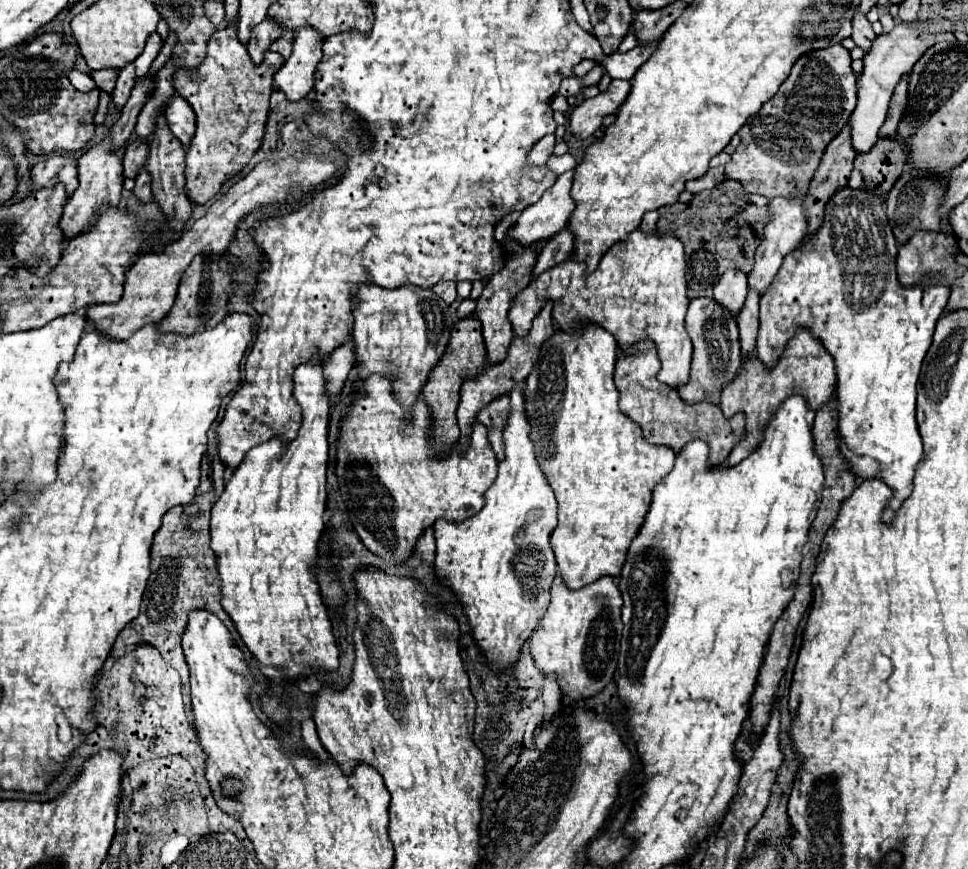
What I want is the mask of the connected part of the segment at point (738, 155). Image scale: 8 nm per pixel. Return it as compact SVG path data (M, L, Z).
M832 44L800 56L776 96L738 130L742 144L726 164L728 178L740 182L746 194L762 194L766 198L788 198L796 192L804 194L824 148L842 130L856 106L856 74L850 62L850 52L842 44Z

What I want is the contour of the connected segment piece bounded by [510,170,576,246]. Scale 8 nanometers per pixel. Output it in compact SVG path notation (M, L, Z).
M568 170L558 176L554 186L542 194L542 198L524 208L516 226L510 230L510 236L516 238L522 246L530 246L538 240L548 240L558 230L566 228L576 202L570 196L574 170Z

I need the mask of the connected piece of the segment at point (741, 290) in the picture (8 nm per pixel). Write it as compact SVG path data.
M730 268L722 274L722 278L718 280L718 284L714 286L714 300L720 302L722 306L730 308L734 314L740 312L740 308L744 306L746 294L748 294L748 276L738 270L738 268Z

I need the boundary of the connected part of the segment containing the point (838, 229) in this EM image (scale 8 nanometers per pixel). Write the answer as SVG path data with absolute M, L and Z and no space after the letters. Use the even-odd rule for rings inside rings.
M844 186L828 200L822 226L804 238L790 254L786 254L770 288L760 299L760 332L758 358L766 366L774 366L786 342L798 326L806 326L818 336L836 362L836 394L838 394L838 432L844 458L862 478L878 476L894 490L890 506L882 520L890 522L902 500L912 492L912 478L922 458L922 440L916 428L916 386L922 360L930 348L934 326L942 316L950 288L916 284L902 286L896 276L896 238L890 230L884 198L866 188Z

